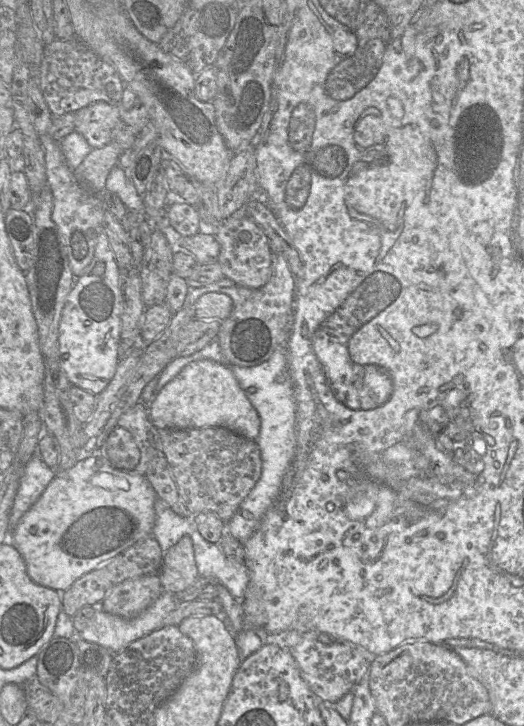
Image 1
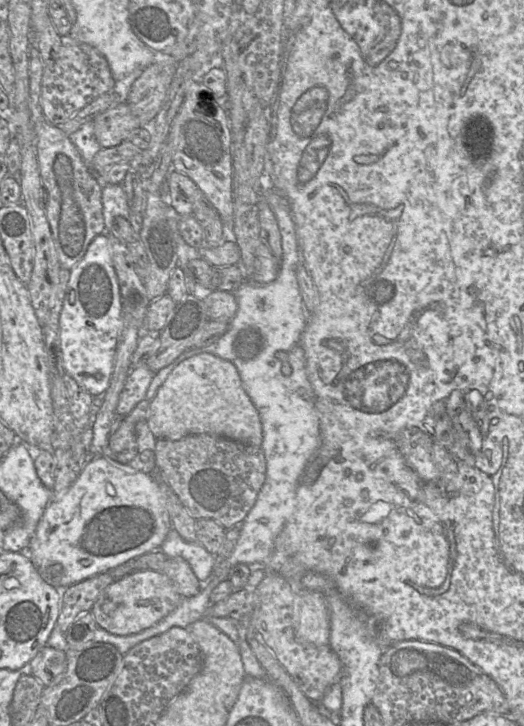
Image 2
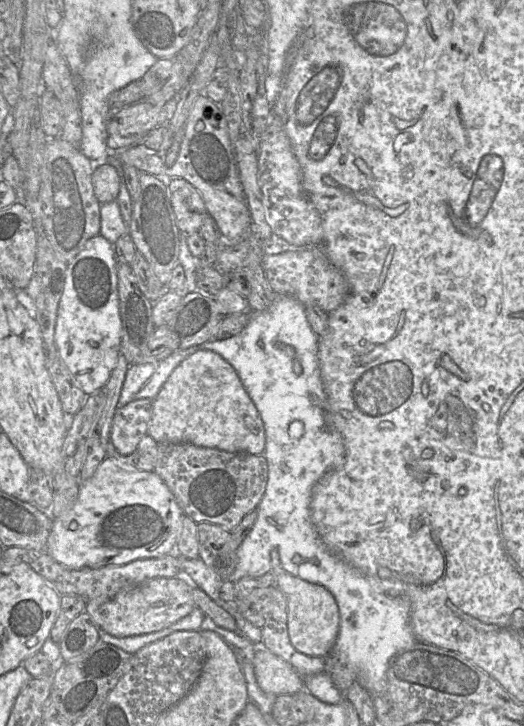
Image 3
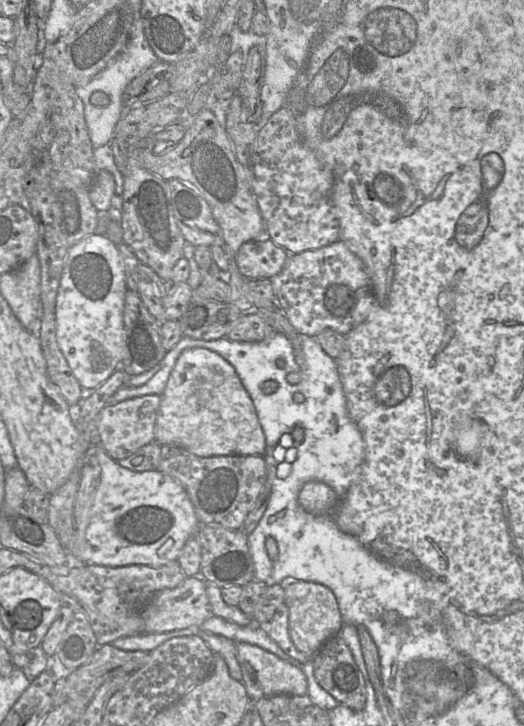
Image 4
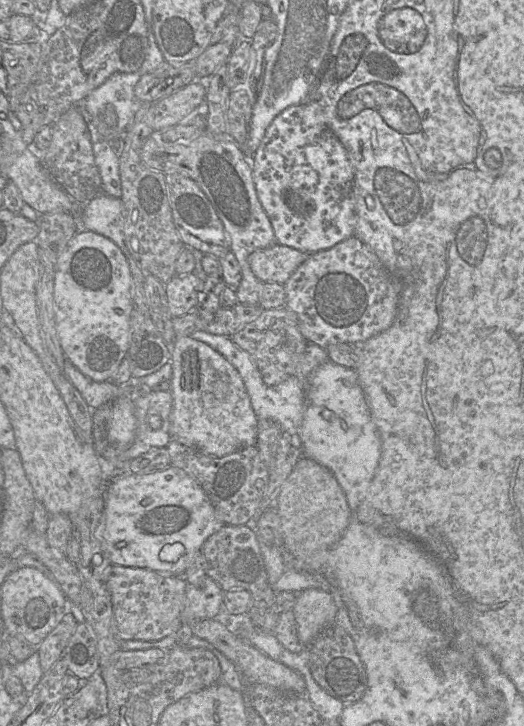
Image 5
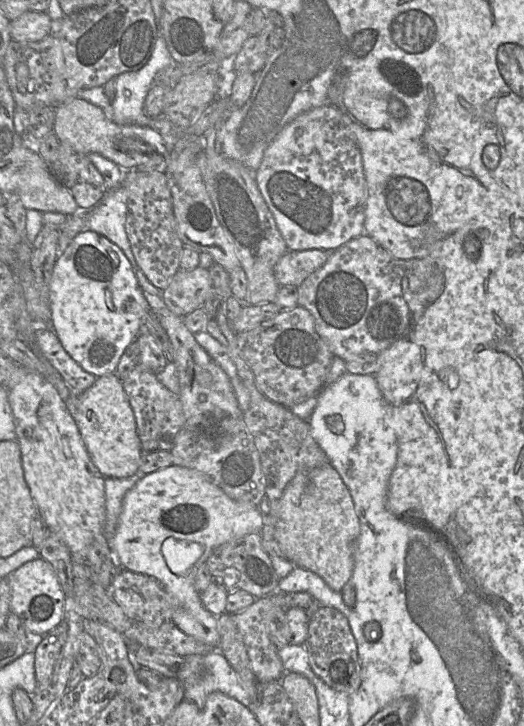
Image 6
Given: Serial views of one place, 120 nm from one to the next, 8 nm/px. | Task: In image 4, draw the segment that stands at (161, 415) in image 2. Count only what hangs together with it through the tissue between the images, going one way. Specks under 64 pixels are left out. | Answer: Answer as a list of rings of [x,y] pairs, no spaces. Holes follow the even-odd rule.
[[[203,347],[184,350],[161,394],[155,441],[184,448],[200,456],[261,455],[266,440],[254,404],[233,366]]]

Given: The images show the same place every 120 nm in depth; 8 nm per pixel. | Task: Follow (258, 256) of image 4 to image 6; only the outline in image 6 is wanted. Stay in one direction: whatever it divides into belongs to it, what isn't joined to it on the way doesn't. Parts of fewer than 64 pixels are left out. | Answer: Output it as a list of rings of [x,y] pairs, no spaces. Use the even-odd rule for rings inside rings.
[[[308,249],[288,250],[275,265],[274,273],[280,286],[298,286],[310,274],[319,269],[332,251]]]

